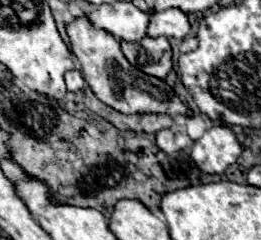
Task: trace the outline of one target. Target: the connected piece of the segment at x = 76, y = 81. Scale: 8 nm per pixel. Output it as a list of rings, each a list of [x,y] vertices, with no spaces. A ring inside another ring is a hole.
[[[79,71],[65,73],[65,83],[67,83],[67,89],[71,93],[77,93],[77,91],[81,91],[85,87],[85,79],[83,79],[83,75]]]

